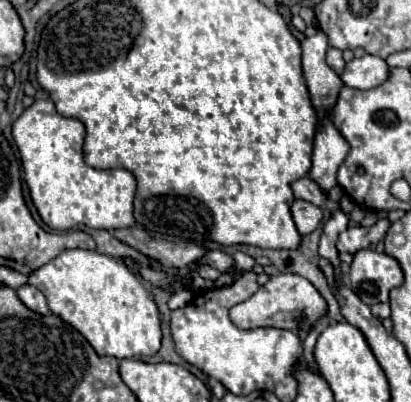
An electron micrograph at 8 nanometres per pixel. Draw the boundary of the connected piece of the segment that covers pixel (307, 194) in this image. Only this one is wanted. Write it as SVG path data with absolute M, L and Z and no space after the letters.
M308 176L296 180L296 182L292 184L292 190L294 190L294 196L300 198L300 200L312 202L312 204L316 204L316 206L320 206L320 208L326 206L328 194L326 194L324 190L320 190L320 186L318 186L312 178L308 178Z

